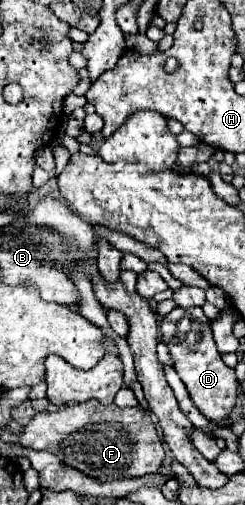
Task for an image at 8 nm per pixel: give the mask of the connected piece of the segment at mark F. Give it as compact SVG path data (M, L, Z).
M94 399L60 407L56 413L36 413L20 435L20 445L50 451L68 467L98 481L144 477L156 473L164 461L162 441L148 411L140 405L120 409L112 403L102 407Z

